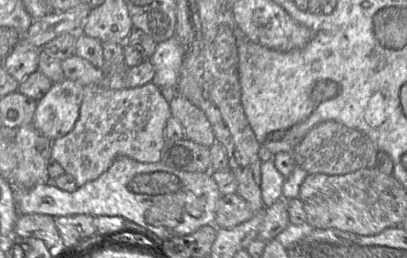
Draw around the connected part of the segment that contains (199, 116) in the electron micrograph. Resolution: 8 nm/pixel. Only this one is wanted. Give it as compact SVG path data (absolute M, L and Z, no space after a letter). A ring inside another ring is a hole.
M180 94L170 101L172 116L182 124L185 138L210 147L216 142L215 134L205 113Z

